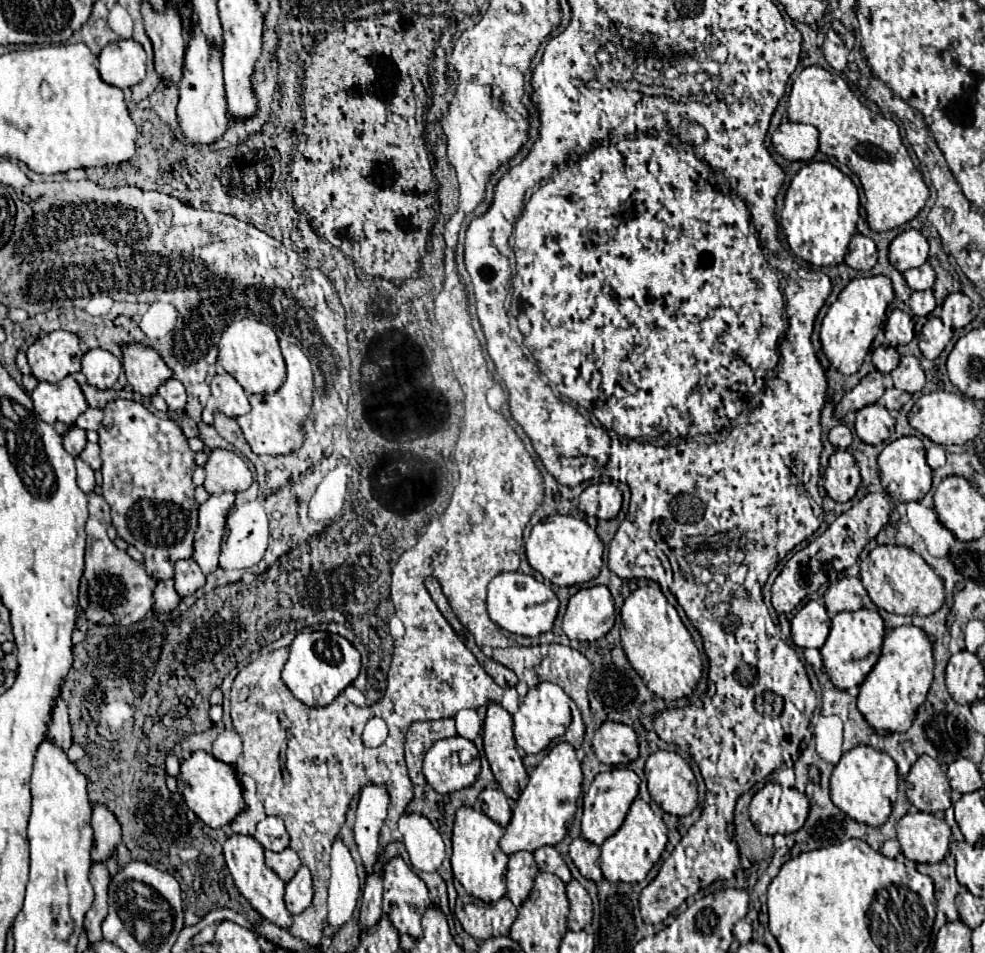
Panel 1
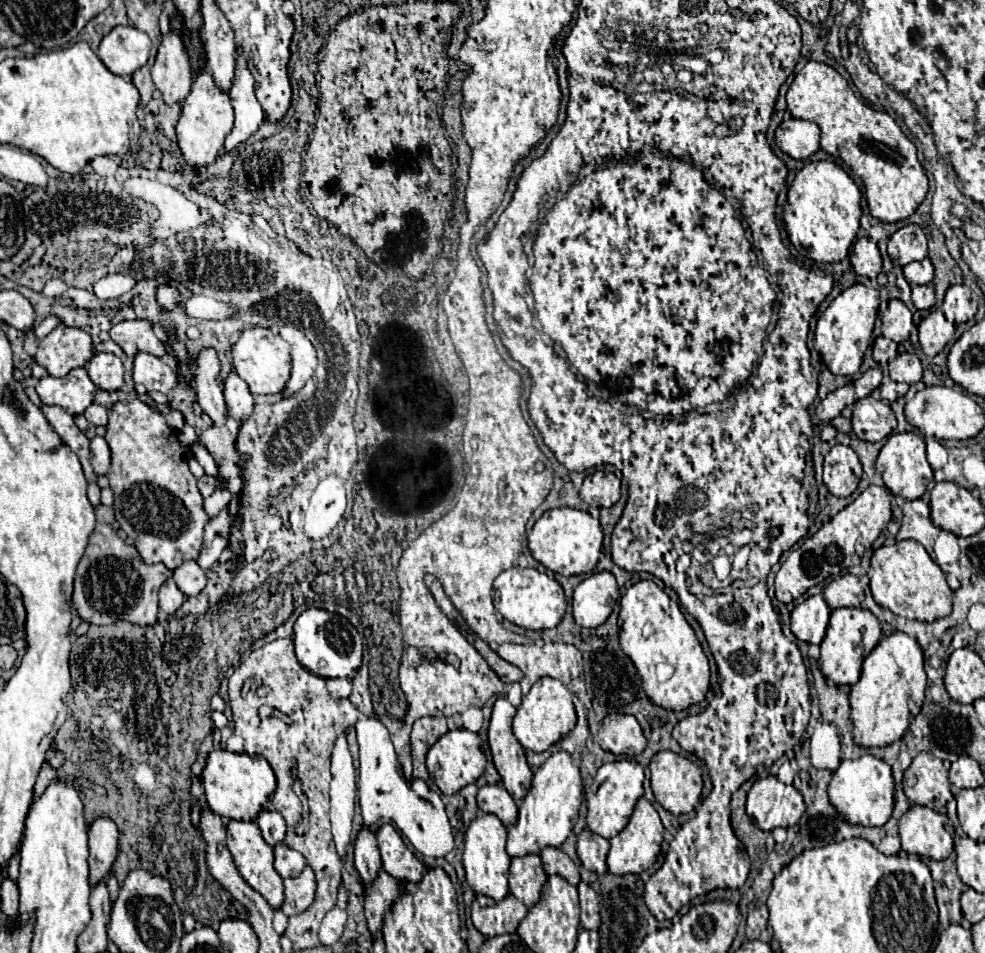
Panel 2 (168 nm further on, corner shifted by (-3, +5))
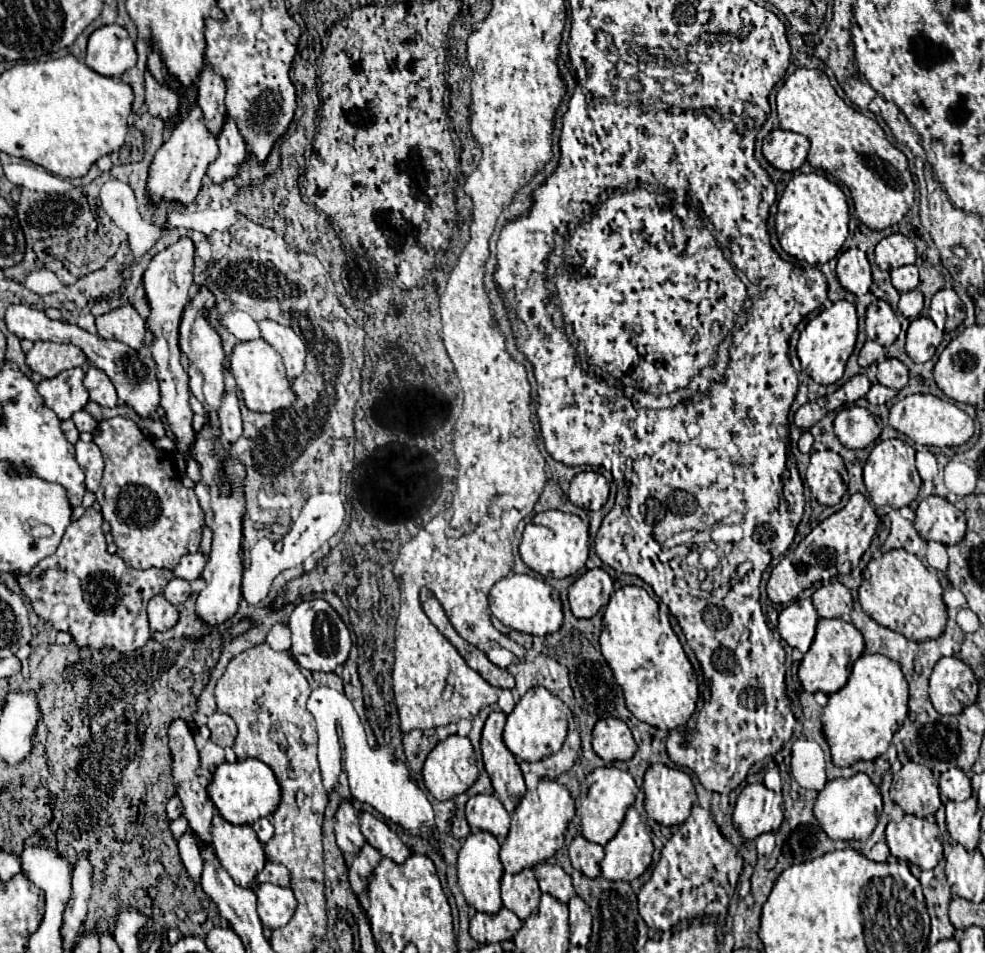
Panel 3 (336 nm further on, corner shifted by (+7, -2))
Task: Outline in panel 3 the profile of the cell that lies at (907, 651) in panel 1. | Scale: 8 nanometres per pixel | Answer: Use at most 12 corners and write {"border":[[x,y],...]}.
{"border":[[863,653],[821,709],[835,767],[873,761],[907,719],[901,667]]}

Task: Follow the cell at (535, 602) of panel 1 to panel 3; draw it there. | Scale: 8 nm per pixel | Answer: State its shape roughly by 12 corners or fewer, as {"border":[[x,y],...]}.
{"border":[[509,575],[489,593],[503,625],[529,635],[563,623],[559,593],[531,575]]}

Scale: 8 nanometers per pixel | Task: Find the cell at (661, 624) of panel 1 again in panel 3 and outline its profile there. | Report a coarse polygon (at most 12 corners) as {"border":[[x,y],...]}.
{"border":[[643,587],[611,595],[599,643],[627,709],[667,731],[699,697]]}

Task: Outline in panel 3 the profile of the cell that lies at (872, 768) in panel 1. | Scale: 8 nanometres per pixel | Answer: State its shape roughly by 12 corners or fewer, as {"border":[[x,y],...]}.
{"border":[[865,773],[833,779],[815,801],[829,839],[865,841],[881,815]]}

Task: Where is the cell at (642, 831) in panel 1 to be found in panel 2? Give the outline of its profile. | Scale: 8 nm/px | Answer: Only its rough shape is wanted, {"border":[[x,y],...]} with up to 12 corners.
{"border":[[639,798],[609,840],[609,872],[641,874],[661,852],[657,810]]}

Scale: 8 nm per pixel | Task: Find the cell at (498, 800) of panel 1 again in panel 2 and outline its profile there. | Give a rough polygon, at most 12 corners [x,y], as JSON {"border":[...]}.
{"border":[[503,784],[483,786],[477,804],[505,826],[517,822],[517,806]]}

